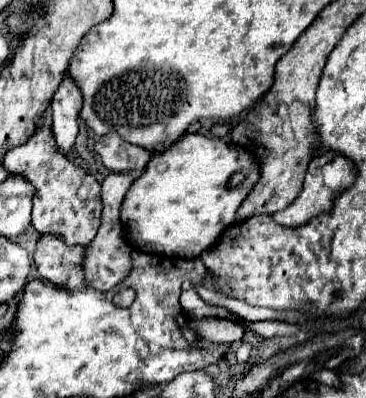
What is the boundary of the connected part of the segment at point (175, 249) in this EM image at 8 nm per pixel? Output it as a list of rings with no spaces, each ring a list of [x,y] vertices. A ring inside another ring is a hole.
[[[183,134],[169,150],[161,154],[153,154],[143,176],[139,176],[129,188],[123,206],[121,206],[121,222],[131,238],[131,244],[137,250],[161,256],[177,256],[177,258],[197,258],[203,250],[211,248],[221,232],[235,222],[237,210],[243,200],[249,196],[253,186],[261,176],[259,162],[249,150],[225,142],[221,138],[209,138],[201,134]]]

